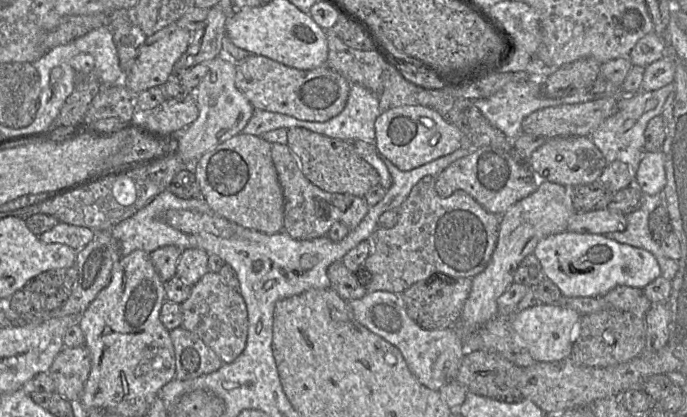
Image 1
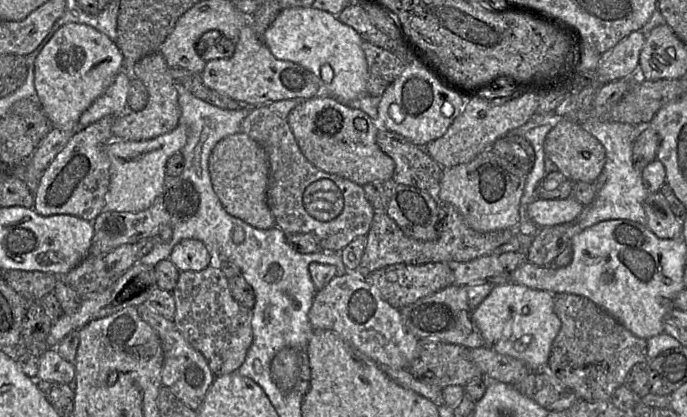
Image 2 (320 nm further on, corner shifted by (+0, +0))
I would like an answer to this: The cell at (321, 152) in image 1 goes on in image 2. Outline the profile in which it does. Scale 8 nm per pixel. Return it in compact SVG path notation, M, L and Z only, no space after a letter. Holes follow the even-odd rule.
M320 94L292 109L287 122L301 152L316 168L360 186L391 179L394 161L376 144L380 125L363 111L350 108L327 94Z

